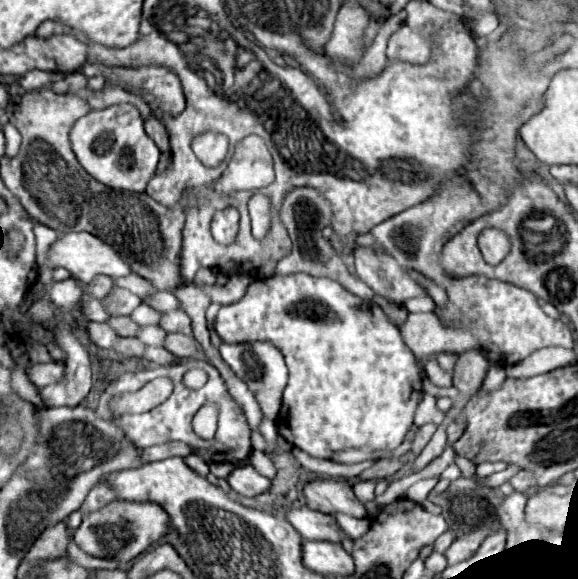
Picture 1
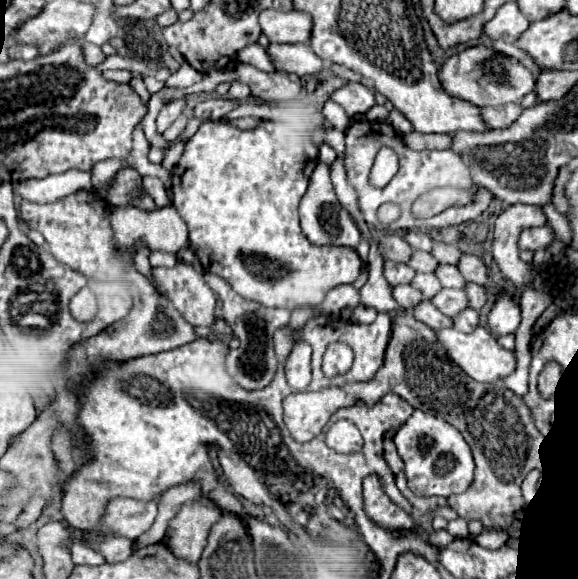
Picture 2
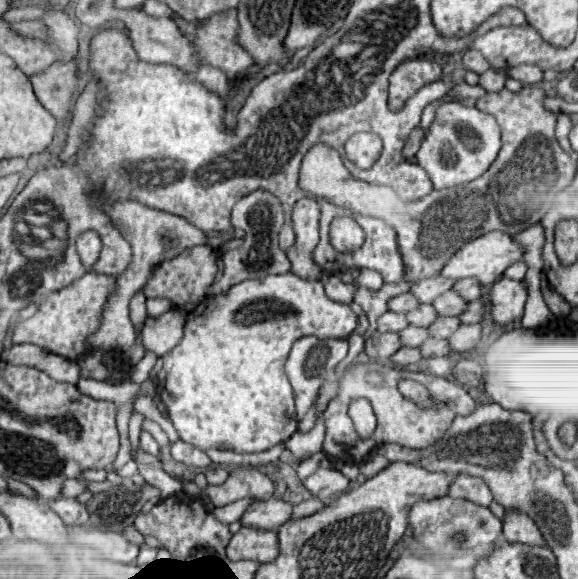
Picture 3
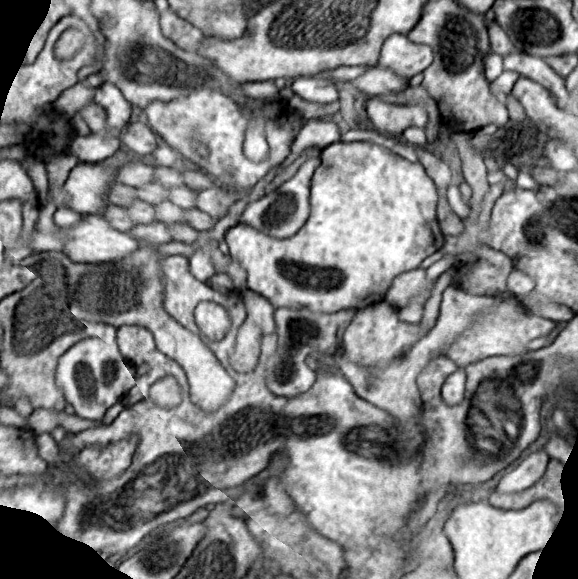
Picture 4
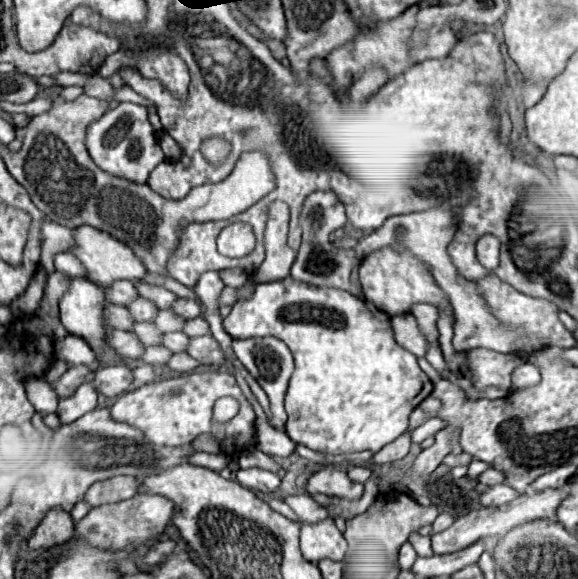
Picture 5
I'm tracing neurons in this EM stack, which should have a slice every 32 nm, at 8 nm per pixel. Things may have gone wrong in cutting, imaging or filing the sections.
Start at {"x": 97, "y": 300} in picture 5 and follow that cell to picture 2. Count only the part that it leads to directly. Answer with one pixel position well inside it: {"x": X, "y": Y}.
{"x": 504, "y": 317}

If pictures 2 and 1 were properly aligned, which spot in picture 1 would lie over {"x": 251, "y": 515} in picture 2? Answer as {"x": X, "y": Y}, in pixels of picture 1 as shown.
{"x": 294, "y": 54}

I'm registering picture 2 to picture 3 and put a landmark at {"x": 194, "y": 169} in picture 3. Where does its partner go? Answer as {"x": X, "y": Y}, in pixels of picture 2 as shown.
{"x": 179, "y": 399}

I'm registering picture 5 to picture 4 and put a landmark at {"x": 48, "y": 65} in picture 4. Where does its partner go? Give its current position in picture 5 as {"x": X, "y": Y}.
{"x": 2, "y": 416}

